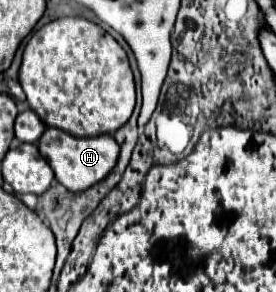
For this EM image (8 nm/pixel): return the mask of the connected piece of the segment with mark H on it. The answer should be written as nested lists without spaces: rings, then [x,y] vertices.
[[[47,129],[39,139],[39,151],[43,159],[53,167],[57,181],[73,193],[85,191],[95,183],[103,181],[109,175],[109,171],[117,165],[119,149],[119,143],[111,135],[73,137],[61,129]]]

